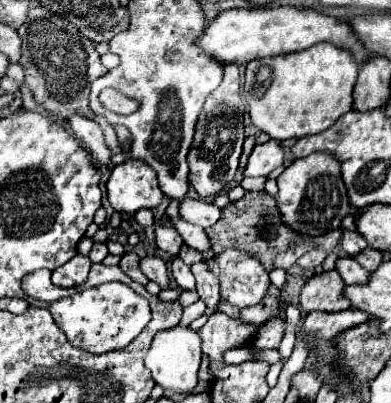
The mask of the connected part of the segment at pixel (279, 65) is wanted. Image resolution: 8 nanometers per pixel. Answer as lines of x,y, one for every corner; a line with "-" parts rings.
320,42
312,48
292,54
252,60
246,66
246,84
244,84
244,96
250,106
250,118
256,128
264,130
266,134
270,134
270,138
278,142
286,138
302,138
308,134
318,134
330,128
342,114
352,110
352,90
356,84
356,76
358,76
358,64
354,62
352,54
328,42

